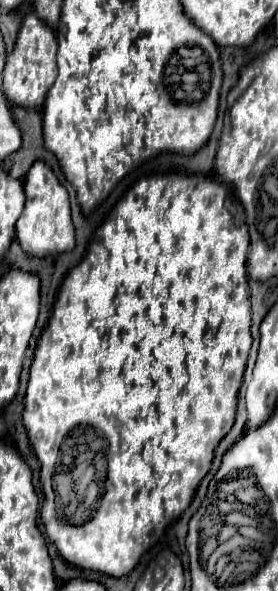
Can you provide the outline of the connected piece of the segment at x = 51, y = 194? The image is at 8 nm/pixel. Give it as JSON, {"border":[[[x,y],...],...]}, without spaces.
{"border":[[[37,160],[25,176],[25,208],[17,220],[17,240],[27,254],[49,256],[75,248],[75,232],[69,210],[69,194],[43,160]]]}

